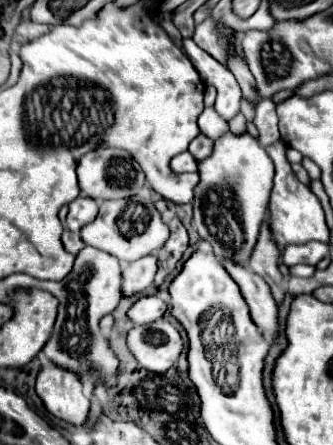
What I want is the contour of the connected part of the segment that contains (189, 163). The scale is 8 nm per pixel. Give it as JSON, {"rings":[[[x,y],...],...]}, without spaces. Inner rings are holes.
{"rings":[[[185,151],[185,153],[171,159],[171,169],[175,173],[195,173],[197,171],[197,161],[193,159],[193,155],[189,151]]]}

